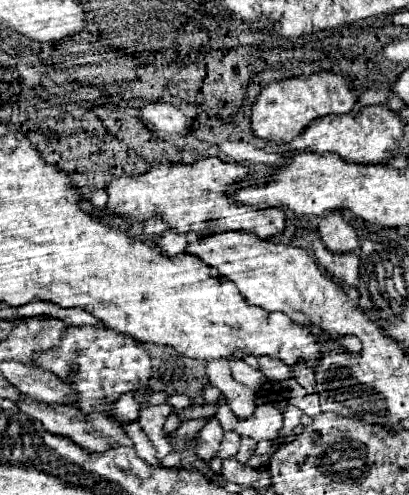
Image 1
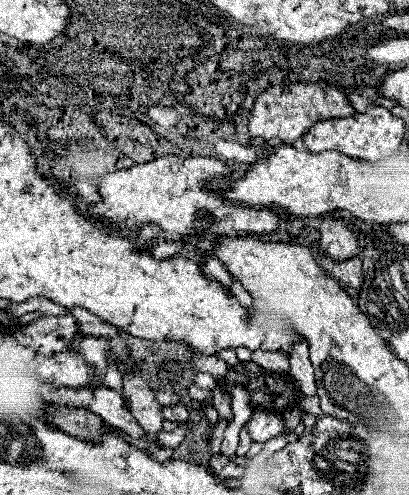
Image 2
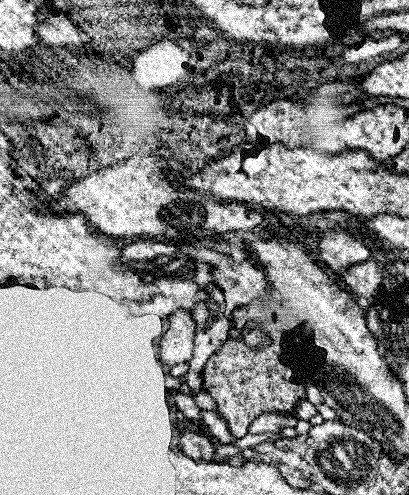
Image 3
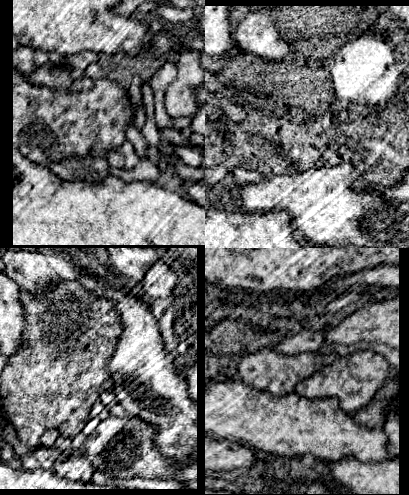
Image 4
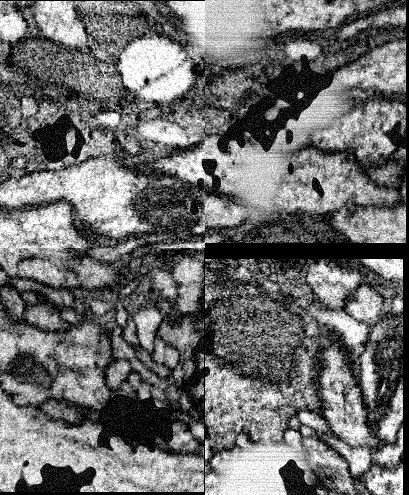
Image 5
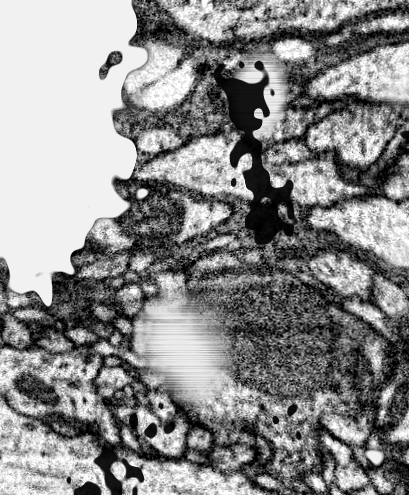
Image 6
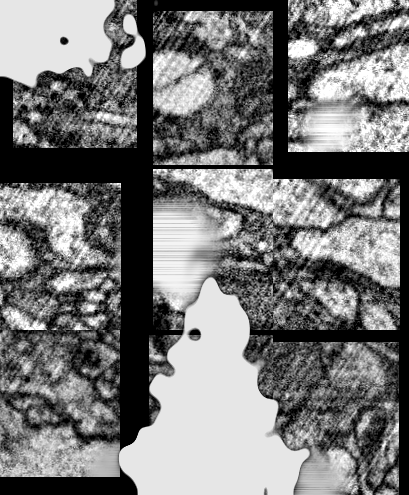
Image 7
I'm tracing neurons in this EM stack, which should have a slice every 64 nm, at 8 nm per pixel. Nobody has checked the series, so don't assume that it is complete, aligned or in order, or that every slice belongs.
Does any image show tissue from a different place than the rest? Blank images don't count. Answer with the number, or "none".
none

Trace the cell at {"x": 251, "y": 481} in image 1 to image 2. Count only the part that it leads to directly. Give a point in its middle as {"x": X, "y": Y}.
{"x": 221, "y": 465}

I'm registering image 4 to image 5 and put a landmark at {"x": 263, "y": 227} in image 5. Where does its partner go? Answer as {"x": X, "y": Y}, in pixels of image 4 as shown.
{"x": 264, "y": 469}

